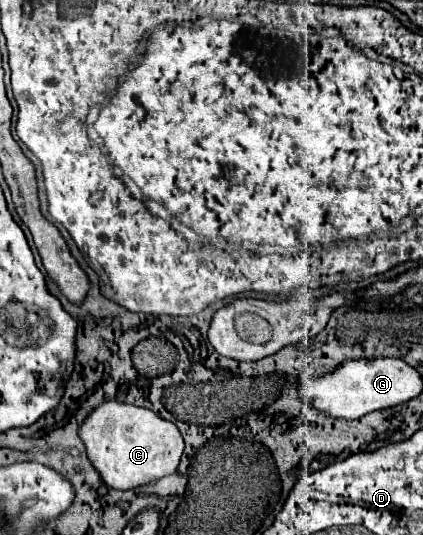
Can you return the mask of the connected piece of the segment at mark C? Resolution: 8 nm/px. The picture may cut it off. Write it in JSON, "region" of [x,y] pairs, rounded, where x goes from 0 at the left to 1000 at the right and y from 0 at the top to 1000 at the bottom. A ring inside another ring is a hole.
{"region":[[[279,750],[236,753],[199,783],[184,809],[217,873],[236,884],[236,895],[279,918],[322,914],[411,884],[435,843],[430,813],[407,787],[374,779],[345,761]]]}

